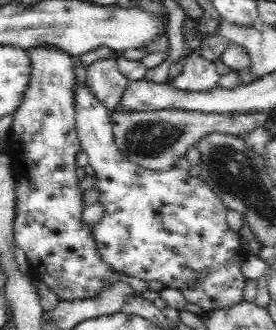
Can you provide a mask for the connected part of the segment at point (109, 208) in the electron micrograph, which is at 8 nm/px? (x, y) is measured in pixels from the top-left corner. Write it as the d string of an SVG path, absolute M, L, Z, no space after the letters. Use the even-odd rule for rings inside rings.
M86 85L75 86L75 102L76 102L76 131L80 140L80 148L85 150L88 156L88 164L93 166L95 174L95 190L97 190L97 202L99 206L103 208L103 216L101 220L96 224L89 226L92 239L94 240L96 253L103 261L103 264L108 270L113 270L117 273L124 273L125 275L133 276L133 278L139 278L139 280L157 280L164 284L164 288L175 288L182 294L184 302L193 303L199 305L203 311L214 312L214 310L230 310L232 307L237 307L243 303L243 288L245 288L245 282L247 282L243 272L241 272L241 264L245 262L245 258L249 256L249 252L241 246L241 236L239 231L231 229L227 218L225 218L228 211L227 204L223 202L223 199L215 193L215 189L211 187L211 184L205 180L201 180L200 176L193 176L191 174L191 164L189 164L189 158L185 153L183 156L177 157L170 168L167 169L147 169L143 166L133 164L130 160L124 158L119 152L119 149L114 145L114 138L112 135L110 121L108 120L109 112L105 111L105 108L91 96L91 93L86 89ZM189 280L195 280L197 285L194 289L187 287Z

